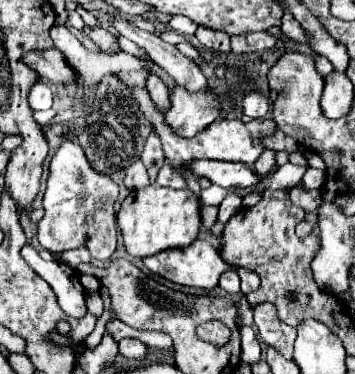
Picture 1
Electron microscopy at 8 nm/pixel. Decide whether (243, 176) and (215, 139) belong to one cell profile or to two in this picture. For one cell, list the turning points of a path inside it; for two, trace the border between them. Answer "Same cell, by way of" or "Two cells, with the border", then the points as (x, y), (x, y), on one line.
Two cells, with the border (188, 165), (188, 163), (192, 163), (192, 161), (196, 159), (209, 159), (214, 161), (238, 162), (252, 167)

